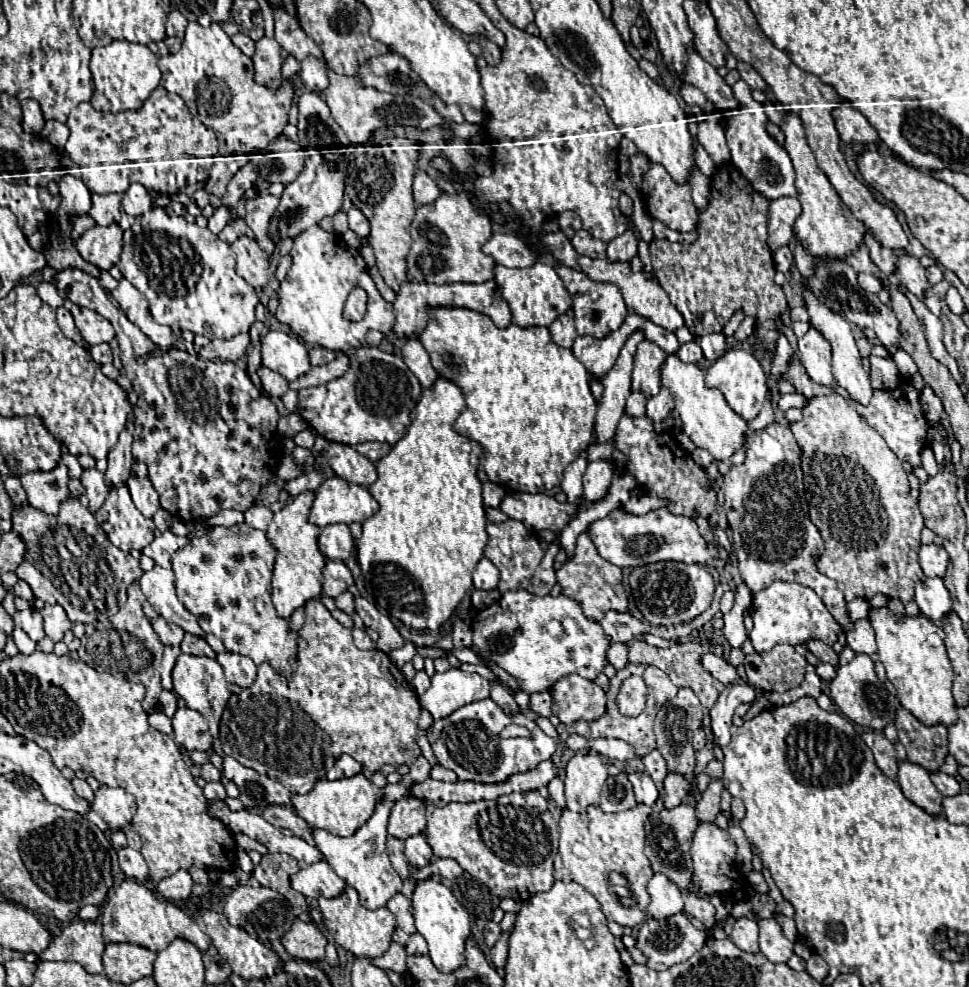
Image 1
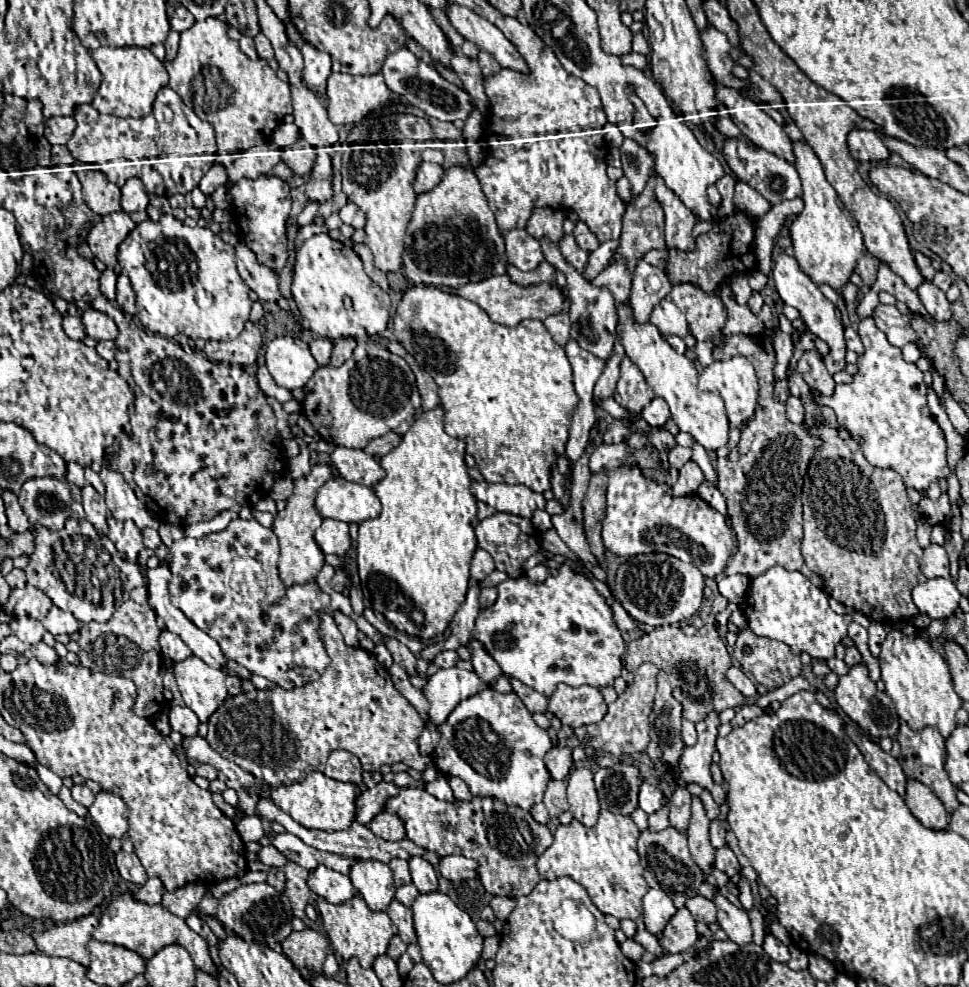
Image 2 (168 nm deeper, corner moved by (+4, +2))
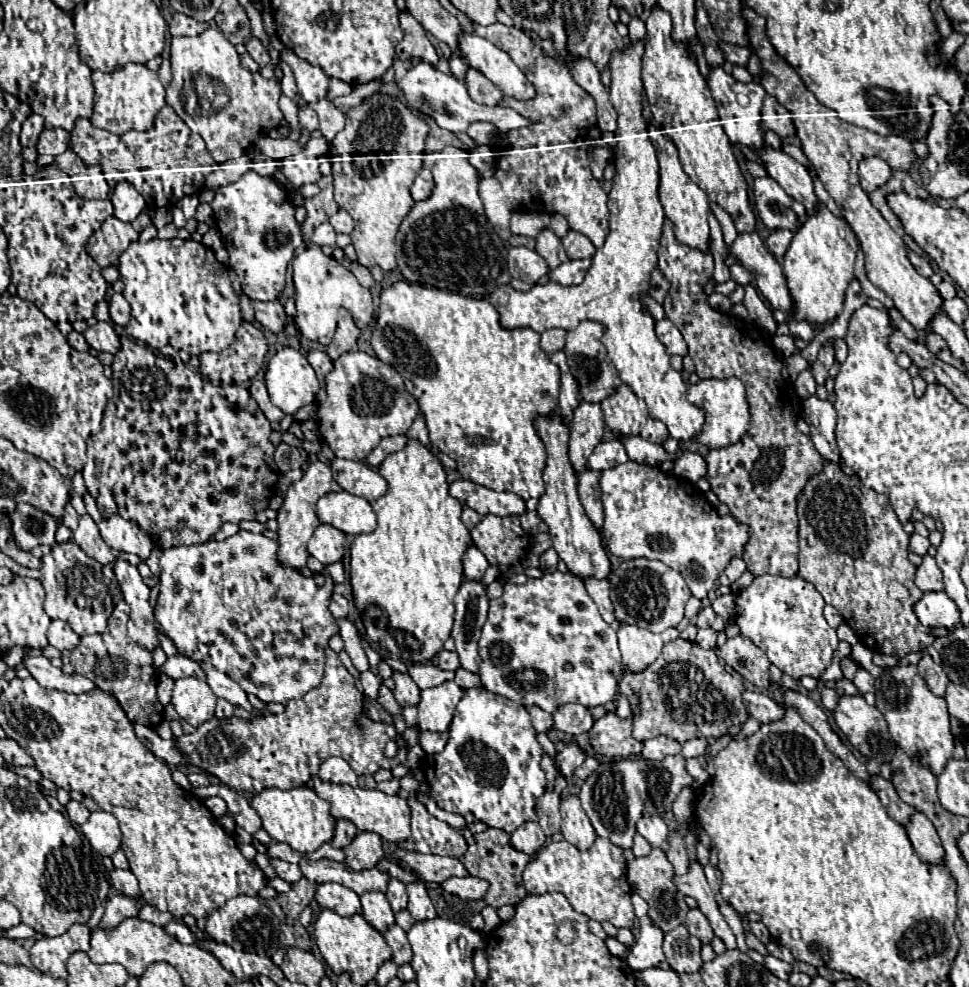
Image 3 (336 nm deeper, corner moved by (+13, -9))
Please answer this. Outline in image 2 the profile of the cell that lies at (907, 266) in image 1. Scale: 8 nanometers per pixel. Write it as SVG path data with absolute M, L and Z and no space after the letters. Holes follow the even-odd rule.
M924 280L918 288L916 294L920 296L922 304L926 306L928 314L936 320L950 320L952 312L950 312L950 302L946 302L946 296L940 288L936 288L932 282Z

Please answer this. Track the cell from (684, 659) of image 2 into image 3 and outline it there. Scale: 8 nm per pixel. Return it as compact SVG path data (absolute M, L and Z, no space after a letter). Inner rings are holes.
M685 639L667 643L657 661L645 671L625 673L619 689L631 703L631 709L637 711L633 715L633 737L641 743L657 735L667 735L681 745L695 737L721 737L733 725L743 725L749 719L741 699L741 691L745 691L743 681L723 669L715 651L701 649Z

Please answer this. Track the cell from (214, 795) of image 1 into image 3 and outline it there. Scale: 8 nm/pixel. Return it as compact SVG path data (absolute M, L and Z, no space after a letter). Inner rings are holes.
M209 797L209 799L205 799L205 805L211 809L211 813L215 817L227 815L227 805L225 805L225 801L221 797Z

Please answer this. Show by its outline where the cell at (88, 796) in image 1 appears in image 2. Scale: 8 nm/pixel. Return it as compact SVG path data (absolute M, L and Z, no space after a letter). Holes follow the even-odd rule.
M74 784L72 786L72 798L84 806L92 806L94 802L94 794L84 786L84 784Z

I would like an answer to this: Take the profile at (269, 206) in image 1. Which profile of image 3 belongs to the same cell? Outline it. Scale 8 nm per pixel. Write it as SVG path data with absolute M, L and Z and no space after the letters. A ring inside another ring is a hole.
M247 171L239 181L217 189L215 199L211 201L211 209L219 233L223 237L225 249L229 253L229 265L237 273L243 293L249 299L257 299L257 301L275 301L285 287L287 265L293 259L295 249L303 243L299 223L295 221L295 205L291 203L289 193L283 187L279 187L272 176L261 177L255 171Z

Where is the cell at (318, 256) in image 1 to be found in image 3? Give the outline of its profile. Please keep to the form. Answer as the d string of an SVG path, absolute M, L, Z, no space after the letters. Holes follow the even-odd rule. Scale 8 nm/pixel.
M307 247L293 259L293 283L295 283L295 323L299 331L319 345L329 345L337 327L337 309L345 307L351 311L353 321L359 329L367 327L373 319L373 299L369 289L361 287L355 275L345 269L337 259L321 253L319 247Z

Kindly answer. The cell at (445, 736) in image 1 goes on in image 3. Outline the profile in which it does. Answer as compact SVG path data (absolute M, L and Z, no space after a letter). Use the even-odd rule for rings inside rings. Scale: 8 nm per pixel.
M483 687L465 689L465 695L457 703L455 717L449 727L449 741L441 753L433 755L435 767L429 779L431 797L445 811L459 815L471 813L485 825L511 833L527 821L537 821L537 797L545 793L547 785L545 771L541 769L541 757L543 749L537 741L537 731L533 729L531 717L521 703L489 693Z

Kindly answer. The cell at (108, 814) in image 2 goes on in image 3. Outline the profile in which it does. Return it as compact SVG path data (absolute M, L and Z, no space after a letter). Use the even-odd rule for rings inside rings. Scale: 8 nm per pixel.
M105 811L91 813L87 823L81 827L81 831L99 855L111 857L121 845L119 823L111 813L105 813Z

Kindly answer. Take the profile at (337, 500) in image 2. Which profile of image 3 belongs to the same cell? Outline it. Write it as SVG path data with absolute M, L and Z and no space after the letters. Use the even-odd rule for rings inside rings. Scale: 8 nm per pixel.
M347 491L327 493L317 501L315 507L321 523L333 525L343 533L361 535L377 529L377 517L369 501L363 497L351 495Z

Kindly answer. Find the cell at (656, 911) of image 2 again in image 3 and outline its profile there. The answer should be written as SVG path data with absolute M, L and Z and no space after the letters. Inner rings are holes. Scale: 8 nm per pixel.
M633 893L631 901L633 901L633 907L635 907L635 915L641 923L641 933L639 933L635 945L631 947L631 953L627 955L627 965L633 971L643 971L643 969L649 969L649 967L657 967L659 963L665 961L663 949L661 949L663 933L647 917L645 899L639 897L637 893Z

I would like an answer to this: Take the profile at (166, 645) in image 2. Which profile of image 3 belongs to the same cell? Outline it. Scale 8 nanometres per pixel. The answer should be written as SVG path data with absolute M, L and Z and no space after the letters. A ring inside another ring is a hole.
M175 655L169 657L165 661L165 665L159 669L161 673L169 675L171 679L183 679L183 677L197 677L197 679L205 679L205 671L201 671L201 665L183 657L183 655Z

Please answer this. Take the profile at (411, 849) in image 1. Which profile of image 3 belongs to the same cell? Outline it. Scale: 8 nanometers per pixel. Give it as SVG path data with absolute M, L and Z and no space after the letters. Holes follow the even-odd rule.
M409 883L407 885L407 893L409 893L409 913L415 919L435 919L435 907L427 895L427 889L421 883Z

